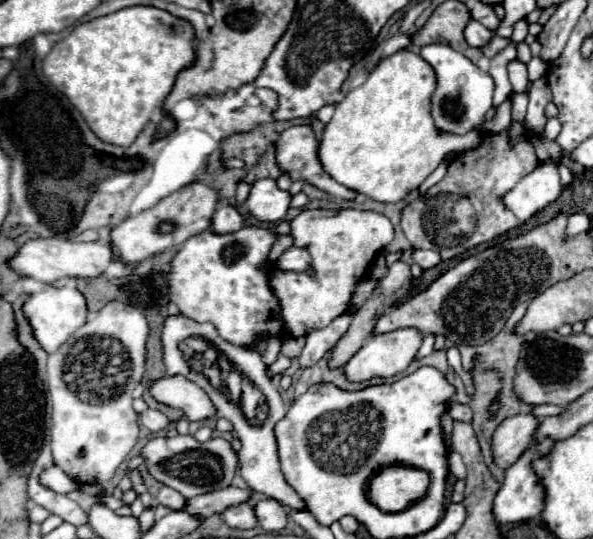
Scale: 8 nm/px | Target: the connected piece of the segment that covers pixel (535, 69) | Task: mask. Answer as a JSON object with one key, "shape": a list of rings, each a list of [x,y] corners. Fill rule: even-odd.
{"shape":[[[533,57],[530,62],[527,63],[528,78],[530,78],[530,82],[534,82],[534,80],[545,76],[548,72],[548,66],[549,65],[541,58]]]}

